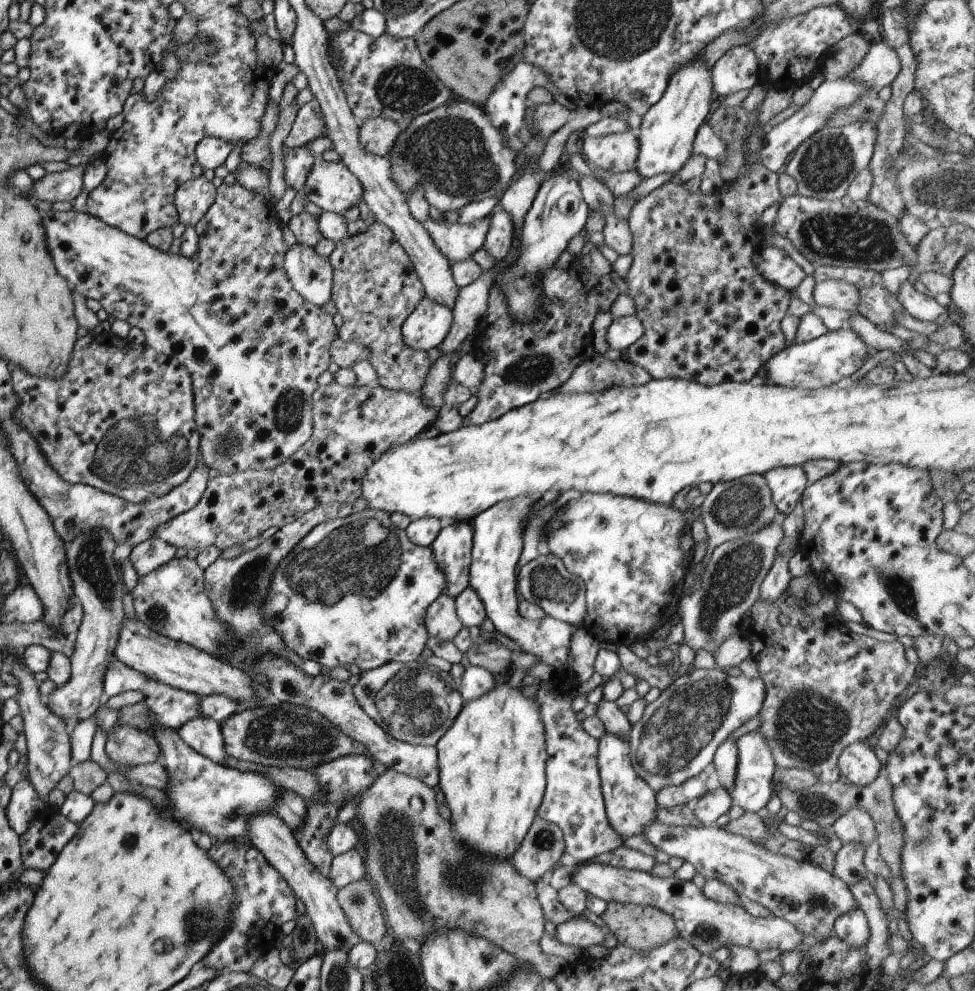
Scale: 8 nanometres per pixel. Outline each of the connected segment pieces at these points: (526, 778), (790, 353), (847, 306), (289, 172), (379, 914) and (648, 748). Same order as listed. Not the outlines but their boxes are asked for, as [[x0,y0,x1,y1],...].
[[435,675,546,862],[763,328,868,389],[813,279,859,313],[281,144,317,192],[336,878,385,946],[629,667,765,793]]

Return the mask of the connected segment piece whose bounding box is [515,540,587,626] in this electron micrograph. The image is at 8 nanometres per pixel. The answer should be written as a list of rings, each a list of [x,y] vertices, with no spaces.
[[[539,540],[536,549],[537,556],[519,568],[516,576],[516,592],[519,598],[535,604],[544,614],[554,619],[562,620],[567,624],[581,625],[587,608],[585,608],[585,586],[575,574],[565,568],[562,560],[551,554],[543,540]]]

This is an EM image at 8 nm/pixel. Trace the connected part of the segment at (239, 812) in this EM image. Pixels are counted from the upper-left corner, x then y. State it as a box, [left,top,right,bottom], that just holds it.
[148,710,282,840]

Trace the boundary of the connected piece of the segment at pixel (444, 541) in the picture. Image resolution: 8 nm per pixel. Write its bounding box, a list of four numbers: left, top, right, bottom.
[431,521,472,598]

